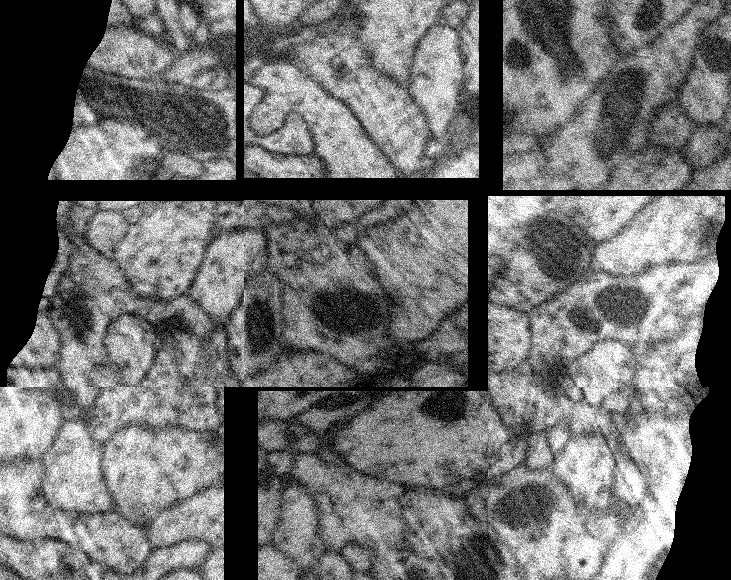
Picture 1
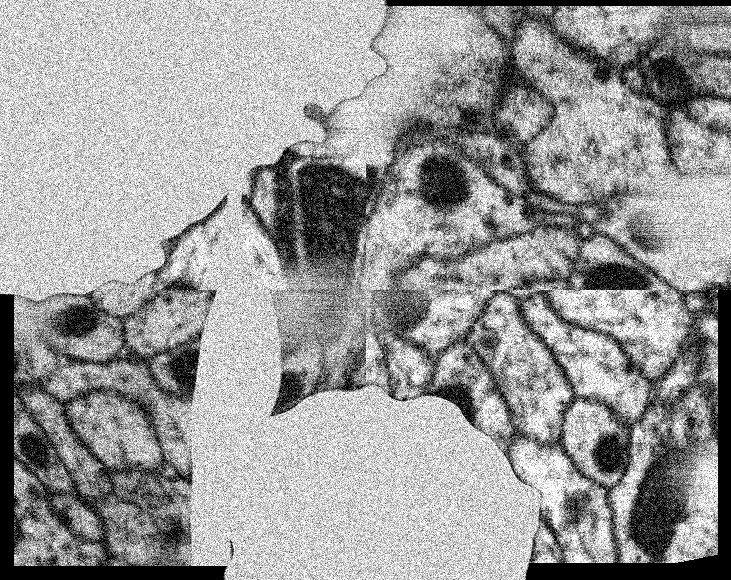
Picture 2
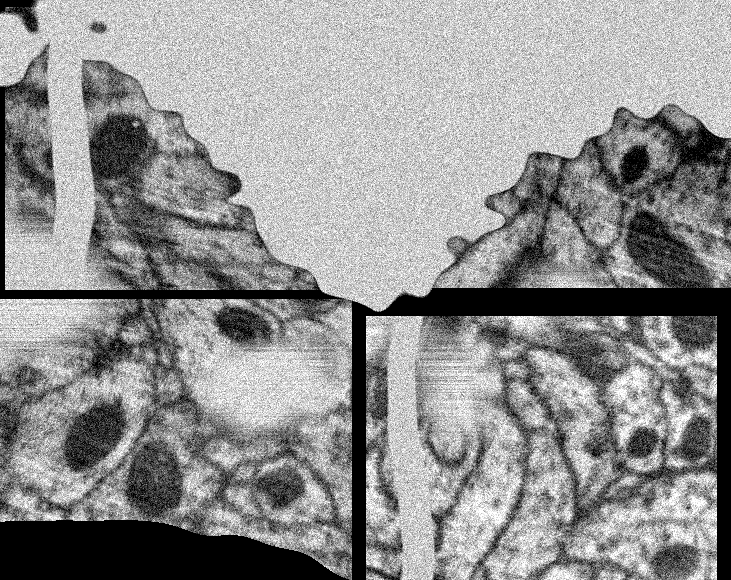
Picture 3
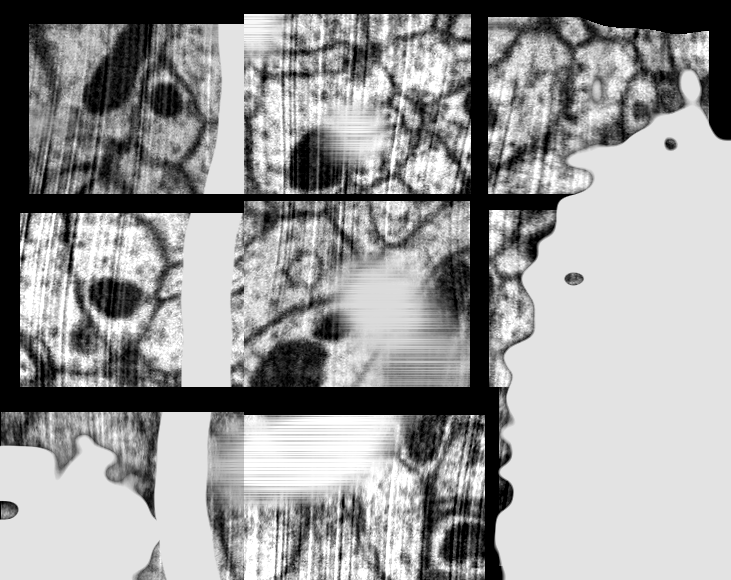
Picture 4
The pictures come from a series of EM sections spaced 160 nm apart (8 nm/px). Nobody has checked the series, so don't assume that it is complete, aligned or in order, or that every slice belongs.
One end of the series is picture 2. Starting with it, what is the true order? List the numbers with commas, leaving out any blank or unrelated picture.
2, 4, 3, 1

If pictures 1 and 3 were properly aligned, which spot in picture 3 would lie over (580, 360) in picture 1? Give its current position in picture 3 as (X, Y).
(297, 478)

